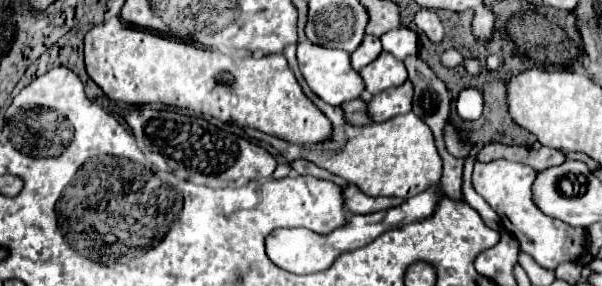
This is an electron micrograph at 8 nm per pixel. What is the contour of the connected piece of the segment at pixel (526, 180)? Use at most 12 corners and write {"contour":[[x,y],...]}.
{"contour":[[476,162],[474,190],[540,266],[576,260],[572,226],[532,202],[536,170]]}

